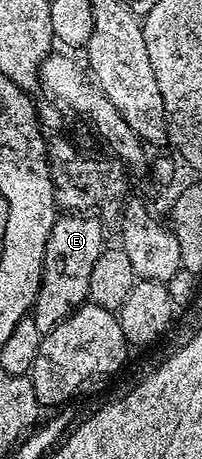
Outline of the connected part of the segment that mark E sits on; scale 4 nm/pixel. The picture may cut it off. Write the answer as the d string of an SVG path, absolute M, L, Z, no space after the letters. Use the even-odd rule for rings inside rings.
M59 215L49 231L49 239L45 243L45 259L43 260L43 278L39 280L39 290L35 296L33 316L37 327L43 333L49 332L57 323L64 321L74 309L88 300L89 275L93 275L93 263L103 254L103 225L95 215Z

